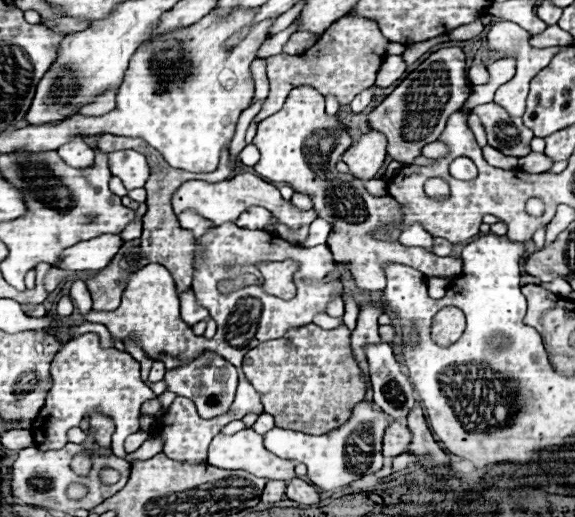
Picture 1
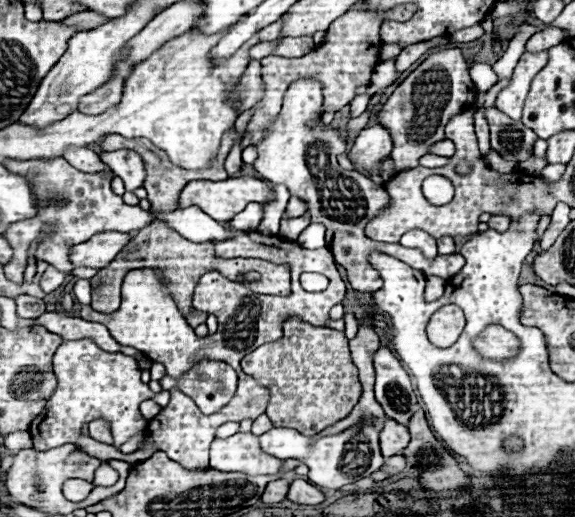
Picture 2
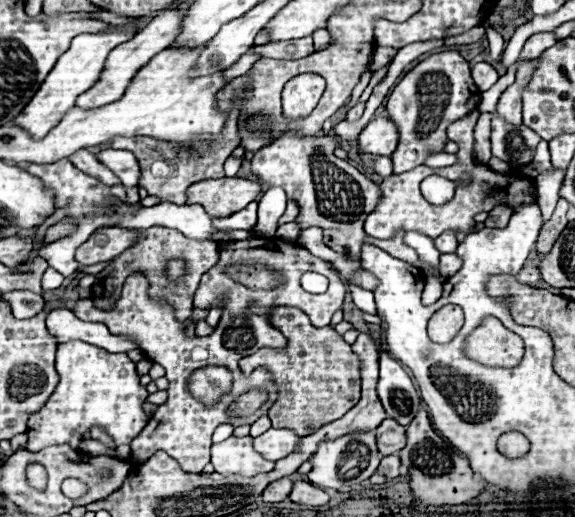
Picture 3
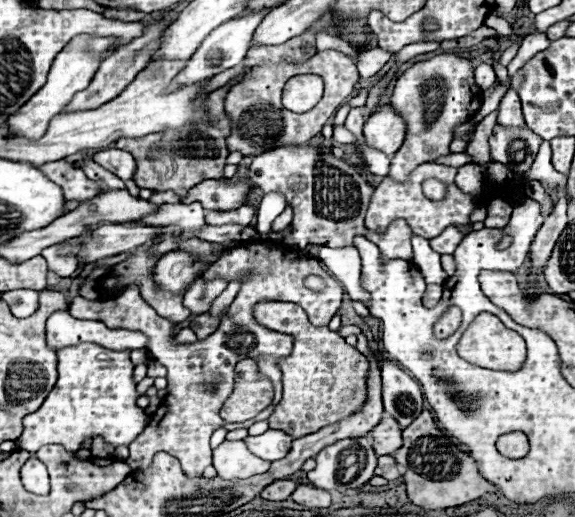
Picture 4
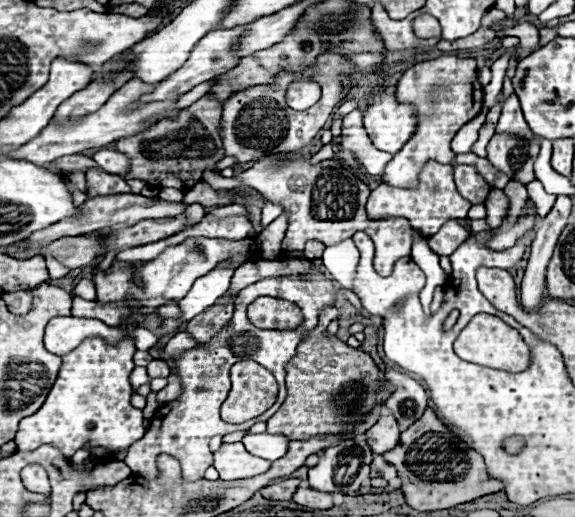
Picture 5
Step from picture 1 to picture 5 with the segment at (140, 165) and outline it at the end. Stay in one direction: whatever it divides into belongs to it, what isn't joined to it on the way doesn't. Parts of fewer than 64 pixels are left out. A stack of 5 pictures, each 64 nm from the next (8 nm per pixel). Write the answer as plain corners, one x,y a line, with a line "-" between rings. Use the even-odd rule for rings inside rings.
98,150
92,160
106,172
110,174
118,174
118,176
124,176
128,172
128,158
118,152
118,150

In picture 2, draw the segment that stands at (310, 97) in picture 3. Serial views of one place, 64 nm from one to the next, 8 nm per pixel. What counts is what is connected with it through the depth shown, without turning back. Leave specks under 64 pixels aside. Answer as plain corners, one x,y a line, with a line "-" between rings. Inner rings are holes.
300,78
292,82
292,86
284,94
282,112
278,118
266,128
266,136
260,142
258,158
254,162
256,172
272,184
284,184
292,196
298,196
308,204
306,214
310,216
310,222
320,222
326,226
326,240
328,248
332,248
332,254
336,256
336,262
346,268
348,282
358,292
376,292
382,288
382,280
378,272
368,264
368,254
372,250
384,252
388,256
394,256
408,266
426,272
426,276
436,274
444,280
452,278
460,268
464,266
464,258
460,254
438,255
435,259
422,256
416,248
404,248
400,244
386,244
370,240
364,234
364,226
370,222
374,214
378,214
388,204
388,194
382,186
374,184
370,178
358,172
342,172
338,160
336,160
336,148
346,148
346,142
342,134
332,128
318,122
314,128
308,128
308,122
316,116
316,112
322,106
322,84
314,78

